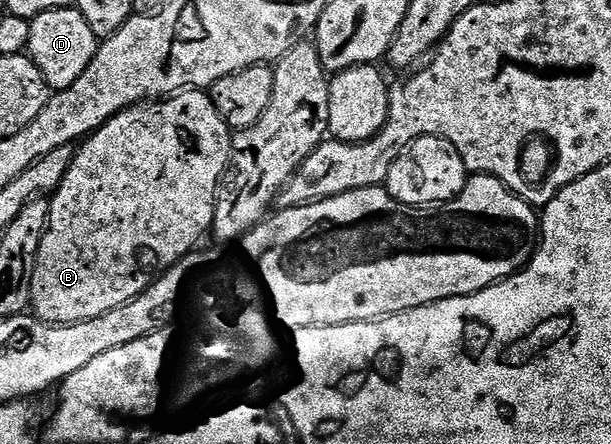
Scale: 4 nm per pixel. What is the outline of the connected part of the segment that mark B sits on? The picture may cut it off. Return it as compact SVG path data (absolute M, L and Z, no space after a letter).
M186 89L176 95L170 95L164 99L146 101L144 103L137 104L135 107L127 107L124 111L118 113L118 115L111 117L108 121L106 121L99 130L93 132L92 135L88 136L88 138L86 138L84 142L76 148L73 160L67 169L67 173L63 177L63 181L59 184L56 191L52 192L51 202L49 205L49 227L45 230L43 245L39 245L37 264L35 265L35 277L31 281L32 314L36 315L37 318L42 319L45 323L78 323L79 321L87 321L91 317L103 317L103 313L107 313L111 309L119 309L119 305L123 305L127 301L131 301L135 297L139 297L139 293L146 291L150 285L156 281L157 277L167 270L168 267L173 267L181 260L182 257L184 257L184 255L187 255L190 251L194 250L194 248L200 244L197 242L199 242L205 234L207 236L210 234L213 225L213 214L217 208L217 191L222 185L223 176L226 172L228 172L232 154L233 135L231 134L231 129L223 121L223 117L219 113L219 109L215 109L211 96L201 89Z

